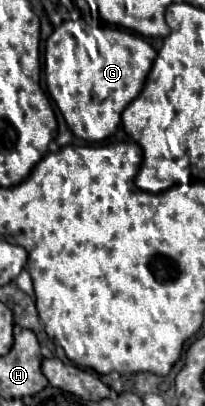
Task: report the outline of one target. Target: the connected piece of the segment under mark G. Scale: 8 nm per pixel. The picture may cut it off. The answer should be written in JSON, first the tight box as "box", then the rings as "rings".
{"box":[45,19,155,142],"rings":[[[83,19],[67,20],[45,44],[47,92],[79,140],[101,142],[115,134],[121,112],[141,92],[155,56],[151,44],[137,34],[109,26],[91,28]]]}

